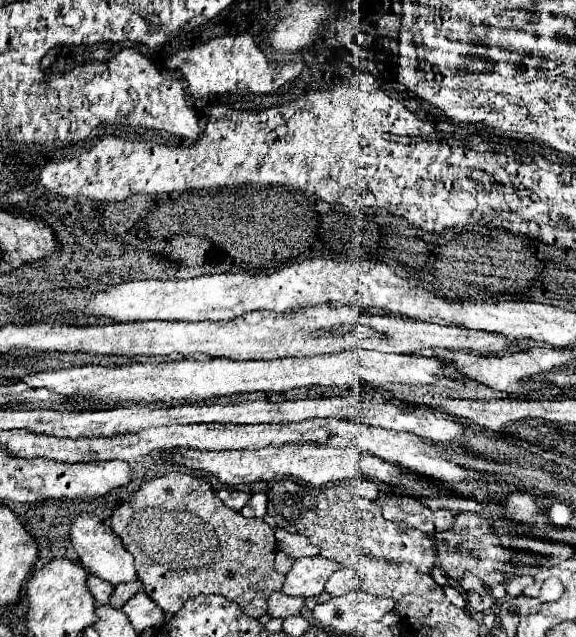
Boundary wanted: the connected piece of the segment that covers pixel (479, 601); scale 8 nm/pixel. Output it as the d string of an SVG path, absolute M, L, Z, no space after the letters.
M473 591L467 593L467 605L469 605L473 611L477 611L477 613L485 613L485 611L493 609L495 603L497 603L497 601L495 601L495 597L491 597L491 595L477 595L477 593L473 593Z

